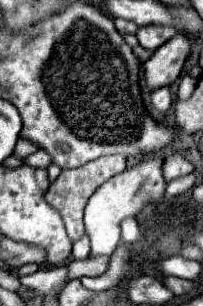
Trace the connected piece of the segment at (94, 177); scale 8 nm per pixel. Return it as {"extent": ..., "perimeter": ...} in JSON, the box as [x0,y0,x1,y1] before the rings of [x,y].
{"extent":[44,155,127,241],"perimeter":[[[106,155],[106,157],[100,157],[100,159],[94,159],[94,161],[78,167],[78,169],[66,169],[66,171],[60,173],[60,177],[54,183],[50,183],[44,199],[50,206],[62,213],[68,237],[72,241],[78,241],[84,235],[84,221],[82,221],[84,207],[86,207],[86,203],[88,203],[94,191],[102,185],[102,177],[114,177],[114,175],[122,173],[126,168],[127,160],[124,157]]]}

